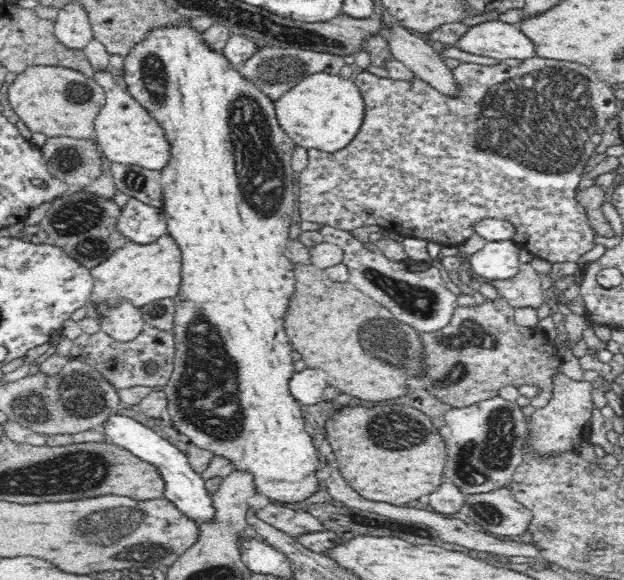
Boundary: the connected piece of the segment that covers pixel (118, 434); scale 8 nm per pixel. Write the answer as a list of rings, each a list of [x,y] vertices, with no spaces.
[[[116,412],[106,420],[103,432],[108,437],[109,442],[128,450],[140,460],[154,465],[159,470],[165,482],[165,497],[172,501],[184,515],[199,525],[214,518],[212,497],[205,489],[205,478],[202,474],[192,470],[187,455],[172,445],[168,439],[132,417],[118,415]]]

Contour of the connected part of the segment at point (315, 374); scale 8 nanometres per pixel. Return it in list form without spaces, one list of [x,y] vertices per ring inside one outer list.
[[[312,368],[294,372],[290,378],[289,388],[298,403],[302,406],[312,406],[321,402],[320,397],[328,384],[326,372]]]

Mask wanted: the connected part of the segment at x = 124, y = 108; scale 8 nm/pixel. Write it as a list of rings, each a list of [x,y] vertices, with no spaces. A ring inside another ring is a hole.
[[[101,70],[95,74],[97,84],[105,92],[105,103],[95,121],[96,142],[108,160],[123,165],[134,164],[142,168],[160,171],[170,162],[170,143],[158,122],[128,92],[122,90],[113,78],[113,70]]]

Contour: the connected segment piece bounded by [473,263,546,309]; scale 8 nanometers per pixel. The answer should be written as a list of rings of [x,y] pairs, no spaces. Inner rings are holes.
[[[523,263],[519,266],[516,276],[499,281],[488,280],[474,273],[473,280],[480,284],[490,284],[497,290],[499,297],[504,299],[514,308],[532,307],[537,309],[546,300],[542,299],[542,282],[536,270],[530,263]]]

